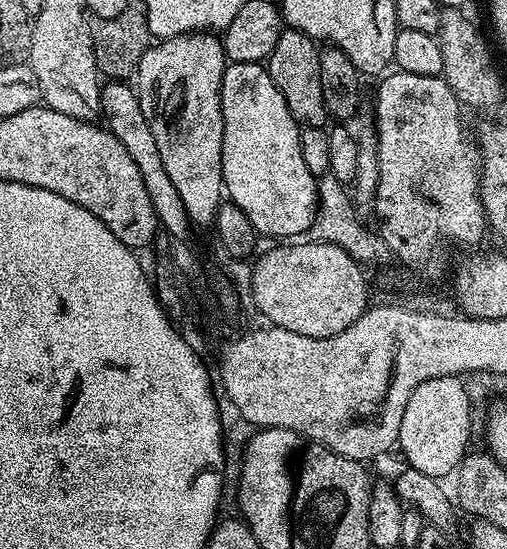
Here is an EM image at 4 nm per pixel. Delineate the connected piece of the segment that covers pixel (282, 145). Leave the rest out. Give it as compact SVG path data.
M229 63L225 68L223 81L221 82L221 108L223 109L221 181L228 202L235 204L239 209L243 209L243 213L247 213L247 221L251 221L251 225L257 231L258 236L269 236L278 241L289 241L294 237L304 236L317 216L318 176L313 175L311 169L307 169L307 165L303 162L303 153L299 150L299 133L301 132L301 127L297 122L297 118L291 113L291 109L287 109L287 101L283 101L283 93L279 93L275 81L271 81L268 66L261 63Z

